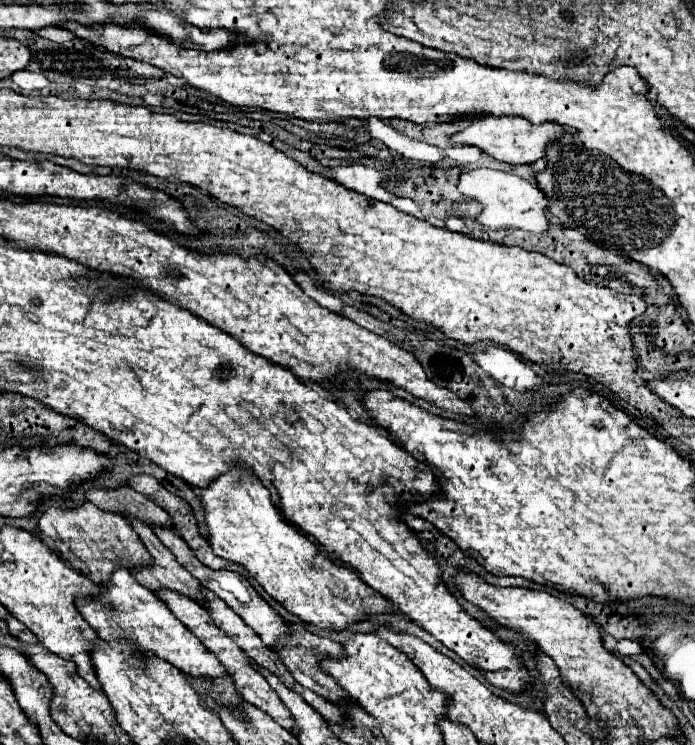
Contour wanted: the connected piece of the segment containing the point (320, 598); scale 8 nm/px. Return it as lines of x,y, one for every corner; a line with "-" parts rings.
235,466
229,474
219,476
219,480
195,492
205,506
205,522
213,552
229,562
245,566
273,600
303,622
341,632
369,616
395,612
385,596
369,588
349,568
335,566
295,526
283,520
269,492
265,492
263,484
243,466

